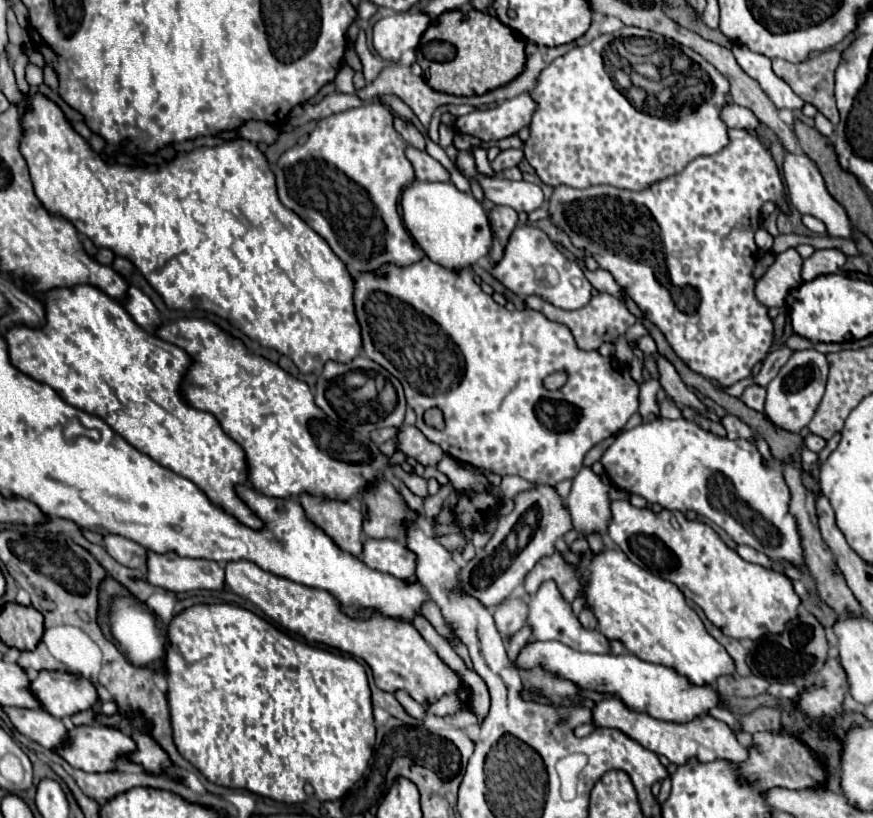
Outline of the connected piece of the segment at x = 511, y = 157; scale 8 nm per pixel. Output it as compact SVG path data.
M509 148L509 150L503 150L493 162L493 170L495 172L501 172L505 168L513 168L513 166L519 166L519 162L523 160L523 150L515 150L515 148Z

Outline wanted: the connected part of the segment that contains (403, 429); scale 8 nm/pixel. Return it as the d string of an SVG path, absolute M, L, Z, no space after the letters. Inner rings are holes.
M405 424L399 426L397 442L399 442L397 450L401 450L407 458L413 458L423 466L435 466L435 460L439 464L441 458L445 456L443 450L437 444L429 442L415 426L405 426Z

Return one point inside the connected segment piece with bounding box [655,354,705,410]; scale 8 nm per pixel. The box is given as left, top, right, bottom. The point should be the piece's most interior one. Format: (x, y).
(668, 378)

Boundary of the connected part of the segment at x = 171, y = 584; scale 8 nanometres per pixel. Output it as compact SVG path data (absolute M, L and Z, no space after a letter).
M147 552L145 568L147 568L147 582L149 584L165 588L165 590L173 590L173 592L187 592L187 590L199 590L199 588L219 590L225 586L221 564L201 560L201 558L181 558L175 552L165 552L165 554Z

